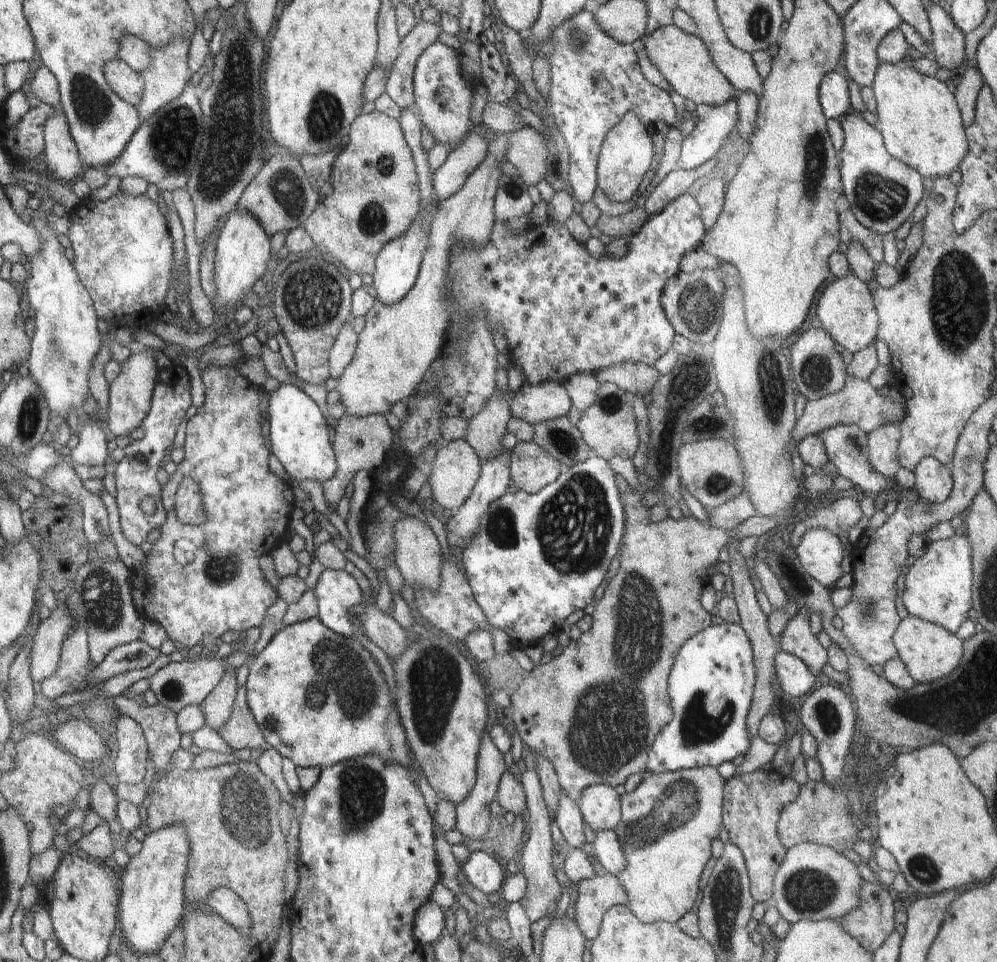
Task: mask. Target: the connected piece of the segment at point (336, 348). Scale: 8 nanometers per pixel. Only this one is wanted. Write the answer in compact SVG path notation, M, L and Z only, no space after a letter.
M351 318L340 328L340 334L334 341L329 354L330 377L338 380L350 362L352 362L356 352L358 335L352 328Z

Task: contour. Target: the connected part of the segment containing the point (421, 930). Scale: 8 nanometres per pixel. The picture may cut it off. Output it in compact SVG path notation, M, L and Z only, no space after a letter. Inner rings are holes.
M431 899L422 903L417 910L412 934L421 945L436 942L443 935L442 932L446 928L446 916L443 910Z

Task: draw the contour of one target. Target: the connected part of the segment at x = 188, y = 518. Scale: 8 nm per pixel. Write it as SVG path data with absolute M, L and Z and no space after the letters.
M185 477L178 484L174 497L174 513L182 524L200 526L206 522L200 486L193 478Z

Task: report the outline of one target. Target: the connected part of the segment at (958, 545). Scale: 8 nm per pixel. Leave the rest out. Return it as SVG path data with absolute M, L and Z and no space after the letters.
M966 535L928 540L926 552L910 566L902 600L910 616L937 624L956 634L972 608L972 545Z

